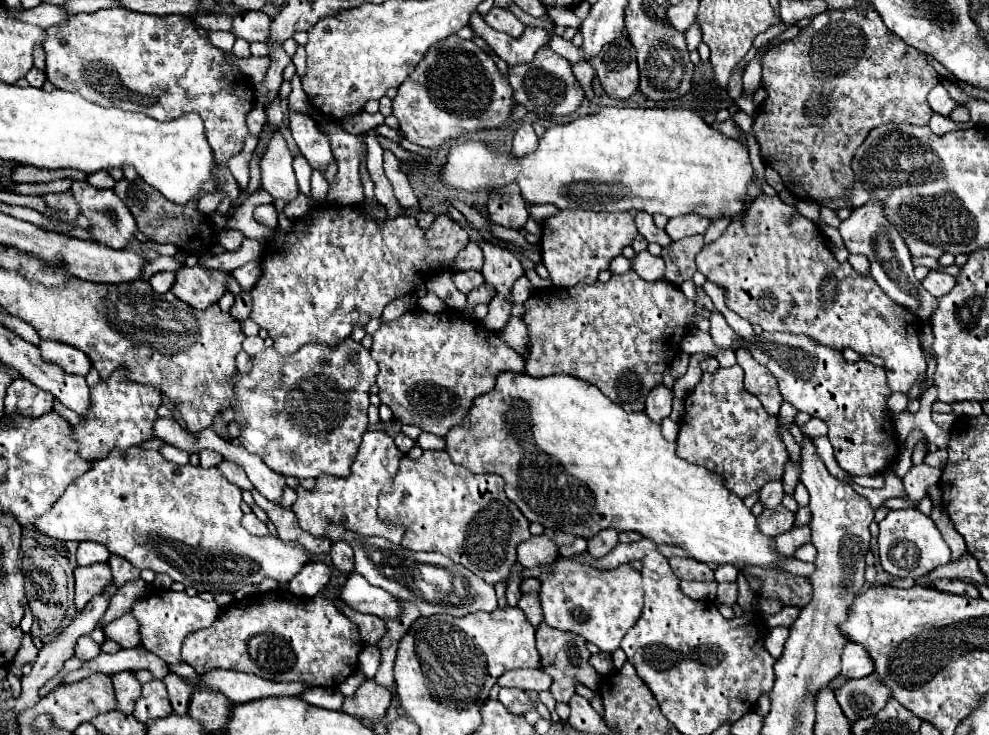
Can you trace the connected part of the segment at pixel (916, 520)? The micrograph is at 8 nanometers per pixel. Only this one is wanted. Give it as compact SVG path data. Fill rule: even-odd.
M917 508L891 510L879 522L879 558L885 572L895 578L921 578L937 566L943 566L951 560L951 552L941 538L935 522L919 512Z

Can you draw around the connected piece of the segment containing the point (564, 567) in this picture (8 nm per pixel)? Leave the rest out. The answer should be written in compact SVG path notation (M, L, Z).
M559 556L553 570L539 576L539 582L539 600L545 624L563 632L579 634L587 642L595 644L601 652L615 652L621 638L629 628L633 628L643 610L641 574L629 564L613 570L599 570L583 564L579 556Z

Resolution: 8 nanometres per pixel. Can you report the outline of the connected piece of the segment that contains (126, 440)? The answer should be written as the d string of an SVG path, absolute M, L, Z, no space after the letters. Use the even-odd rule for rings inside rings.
M113 372L113 376L109 376L109 380L101 380L95 388L91 388L91 408L89 414L83 416L83 424L73 428L73 438L79 444L79 456L83 460L101 460L105 458L113 448L119 450L127 450L131 446L141 444L143 440L151 440L153 438L153 422L157 418L157 408L161 406L161 392L155 390L153 386L143 386L137 382L129 382L123 372Z

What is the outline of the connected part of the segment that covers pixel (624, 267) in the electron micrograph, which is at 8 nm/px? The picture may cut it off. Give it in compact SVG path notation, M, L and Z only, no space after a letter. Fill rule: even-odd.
M619 255L611 261L609 270L612 274L624 274L630 270L630 266L631 259Z

